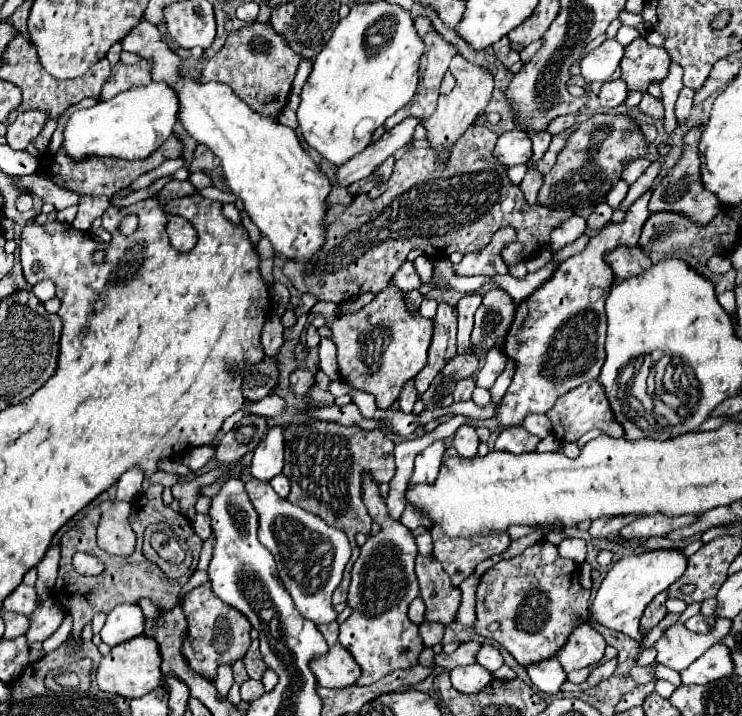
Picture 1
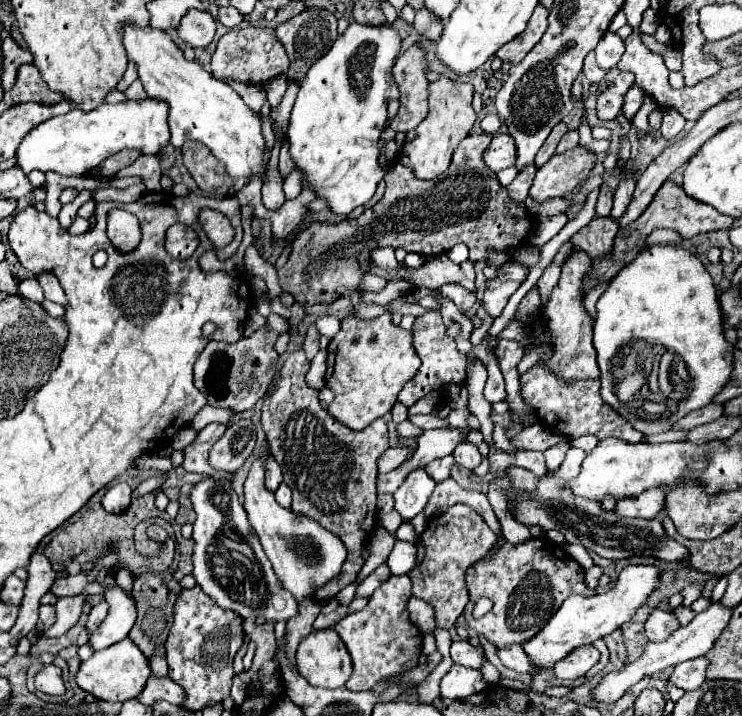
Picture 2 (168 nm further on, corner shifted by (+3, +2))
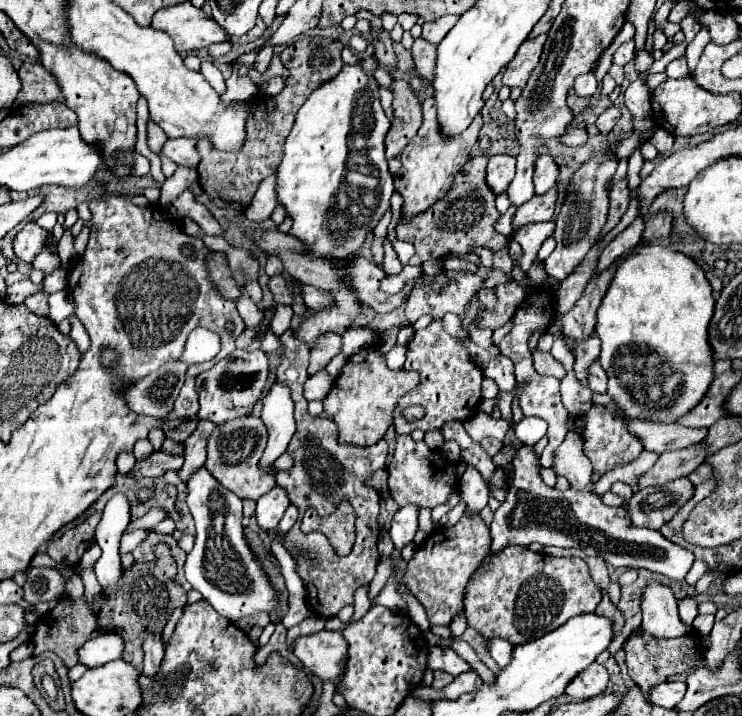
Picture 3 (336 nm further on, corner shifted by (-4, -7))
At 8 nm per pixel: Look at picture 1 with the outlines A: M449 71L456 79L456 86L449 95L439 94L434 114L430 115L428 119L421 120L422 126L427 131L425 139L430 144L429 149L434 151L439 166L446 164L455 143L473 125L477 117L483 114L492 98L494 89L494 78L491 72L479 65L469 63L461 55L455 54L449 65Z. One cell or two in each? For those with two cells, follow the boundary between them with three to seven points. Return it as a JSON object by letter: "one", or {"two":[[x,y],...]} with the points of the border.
{"A":"one"}

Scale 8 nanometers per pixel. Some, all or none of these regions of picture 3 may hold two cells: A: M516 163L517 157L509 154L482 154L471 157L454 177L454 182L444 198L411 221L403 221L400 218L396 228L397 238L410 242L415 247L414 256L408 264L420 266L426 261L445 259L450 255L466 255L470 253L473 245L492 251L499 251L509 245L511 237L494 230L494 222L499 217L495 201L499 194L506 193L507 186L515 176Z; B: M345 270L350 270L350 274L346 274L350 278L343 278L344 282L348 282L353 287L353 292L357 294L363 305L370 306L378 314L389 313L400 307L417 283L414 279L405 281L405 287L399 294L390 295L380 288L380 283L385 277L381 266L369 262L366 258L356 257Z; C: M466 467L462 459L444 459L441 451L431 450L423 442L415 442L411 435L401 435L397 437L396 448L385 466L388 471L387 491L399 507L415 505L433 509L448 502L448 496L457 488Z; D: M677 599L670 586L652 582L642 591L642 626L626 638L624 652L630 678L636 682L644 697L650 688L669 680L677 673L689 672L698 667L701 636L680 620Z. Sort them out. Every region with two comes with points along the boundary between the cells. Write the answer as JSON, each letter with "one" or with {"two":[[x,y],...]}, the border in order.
{"A":{"two":[[489,156],[485,166],[484,181],[496,196]]},"B":"one","C":"one","D":{"two":[[641,626],[647,633],[662,638],[677,637],[691,630]]}}

